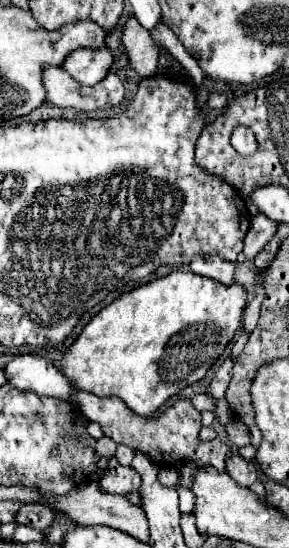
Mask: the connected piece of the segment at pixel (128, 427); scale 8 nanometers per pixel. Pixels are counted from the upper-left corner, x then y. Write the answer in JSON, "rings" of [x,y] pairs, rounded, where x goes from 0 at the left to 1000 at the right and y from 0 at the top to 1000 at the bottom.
{"rings":[[[263,715],[263,734],[270,748],[311,770],[339,770],[353,777],[360,796],[388,799],[401,810],[429,810],[457,821],[512,828],[512,836],[526,836],[526,843],[540,843],[547,850],[602,850],[616,839],[664,839],[678,843],[678,850],[734,850],[754,861],[775,861],[775,843],[796,832],[796,818],[775,807],[699,807],[685,799],[685,788],[699,781],[692,752],[644,726],[616,730],[609,737],[512,766],[464,755],[415,726],[339,726],[304,715]]]}

